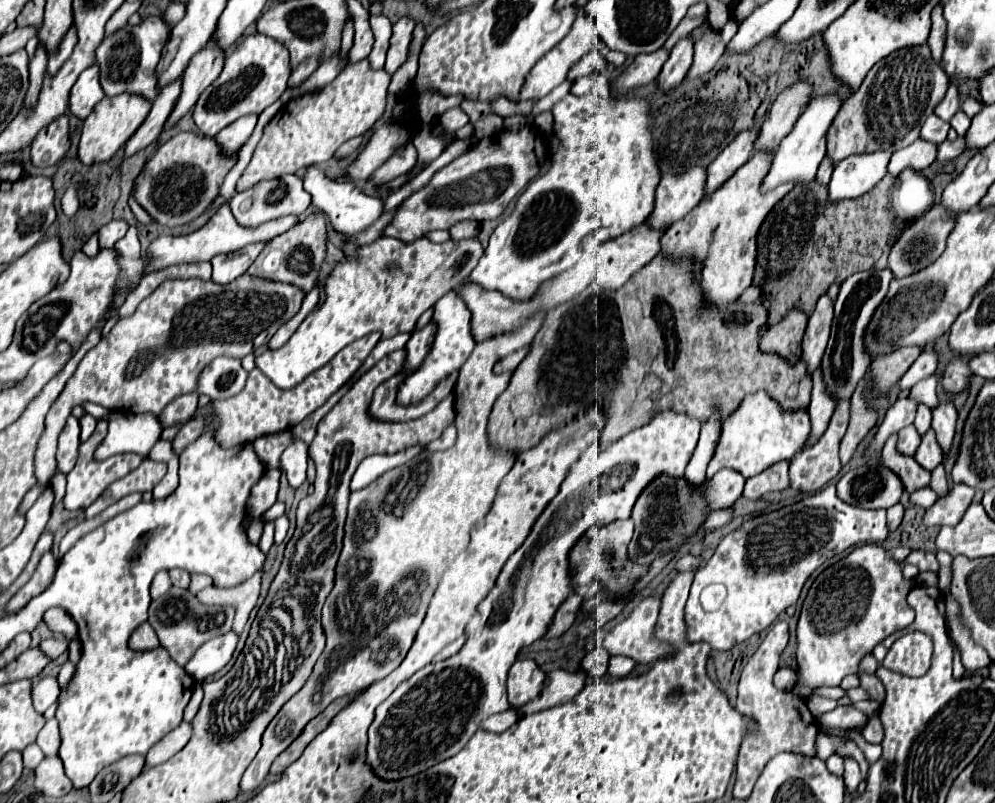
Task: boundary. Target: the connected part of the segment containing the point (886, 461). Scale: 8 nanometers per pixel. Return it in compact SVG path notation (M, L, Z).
M891 435L891 439L887 439L883 447L883 465L899 475L908 493L930 485L931 473L922 468L915 457L901 457L901 453L897 451L897 435Z

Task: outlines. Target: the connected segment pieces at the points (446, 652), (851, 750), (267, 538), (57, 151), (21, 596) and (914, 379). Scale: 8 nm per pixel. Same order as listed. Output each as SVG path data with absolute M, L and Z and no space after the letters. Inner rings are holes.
M461 635L457 641L453 641L451 645L447 645L439 655L435 655L435 661L439 661L439 659L447 659L447 657L451 657L451 655L455 655L461 647L463 647L463 643L465 643L465 635Z
M849 741L849 743L847 743L847 745L843 745L843 747L839 747L835 753L839 753L841 757L845 757L845 755L851 755L851 757L855 757L855 759L859 761L859 765L861 765L861 773L863 773L863 777L867 775L867 769L869 769L869 765L867 765L867 761L865 761L863 753L859 751L859 747L857 747L853 741Z
M265 523L265 529L263 529L263 535L261 535L261 541L259 541L259 549L267 555L269 549L273 545L273 523ZM271 525L271 527L267 527Z
M59 115L45 125L31 143L31 161L37 167L55 165L69 149L69 117Z
M47 551L43 555L43 559L39 561L39 567L37 567L35 575L31 577L31 581L5 607L5 615L19 611L19 609L23 608L23 605L29 603L29 599L33 599L35 595L39 595L47 585L51 585L51 579L53 579L55 571L57 571L57 559L53 557L51 551Z
M935 351L921 353L915 359L915 363L909 367L909 371L903 375L903 379L899 381L899 389L901 391L909 391L913 385L917 385L919 381L923 381L929 375L933 375L935 369L937 369L937 355L935 355Z

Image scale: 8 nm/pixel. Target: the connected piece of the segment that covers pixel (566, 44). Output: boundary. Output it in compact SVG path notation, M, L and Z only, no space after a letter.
M579 11L579 13L577 13L577 19L575 19L571 31L565 35L565 39L563 39L559 45L555 45L555 49L551 49L551 51L547 53L547 57L543 57L543 59L531 69L531 75L527 77L527 87L523 87L523 95L519 95L517 101L541 99L541 97L545 97L551 89L555 89L559 83L563 83L565 77L567 77L567 71L569 71L587 51L597 49L597 45L599 45L599 51L603 51L603 53L609 51L605 43L599 43L599 35L597 35L597 29L595 29L593 19L591 19L589 15L585 15L585 11Z

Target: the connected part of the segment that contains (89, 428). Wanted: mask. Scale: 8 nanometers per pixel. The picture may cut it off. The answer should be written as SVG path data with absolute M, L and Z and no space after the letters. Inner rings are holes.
M85 413L85 415L79 419L79 423L81 423L81 441L85 441L85 439L89 439L89 435L93 433L93 429L95 429L95 425L97 425L97 419L95 419L93 415Z

